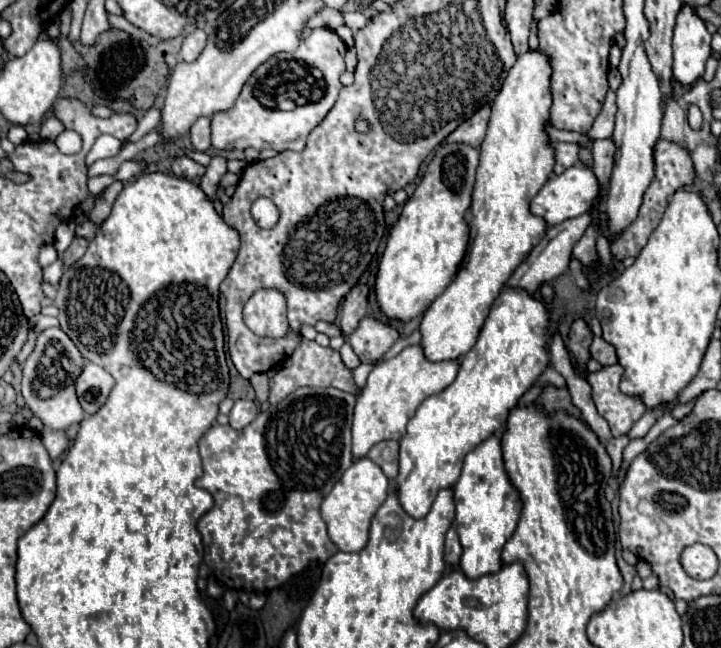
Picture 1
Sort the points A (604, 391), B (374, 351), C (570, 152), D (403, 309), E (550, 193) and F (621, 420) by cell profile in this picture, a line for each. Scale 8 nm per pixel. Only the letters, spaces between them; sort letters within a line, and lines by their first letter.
A F
B
C
D
E

